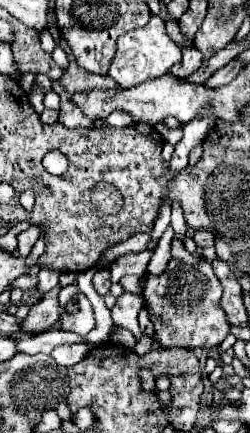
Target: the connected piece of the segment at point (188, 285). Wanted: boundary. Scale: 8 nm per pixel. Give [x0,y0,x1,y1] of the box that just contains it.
[144,239,230,347]

